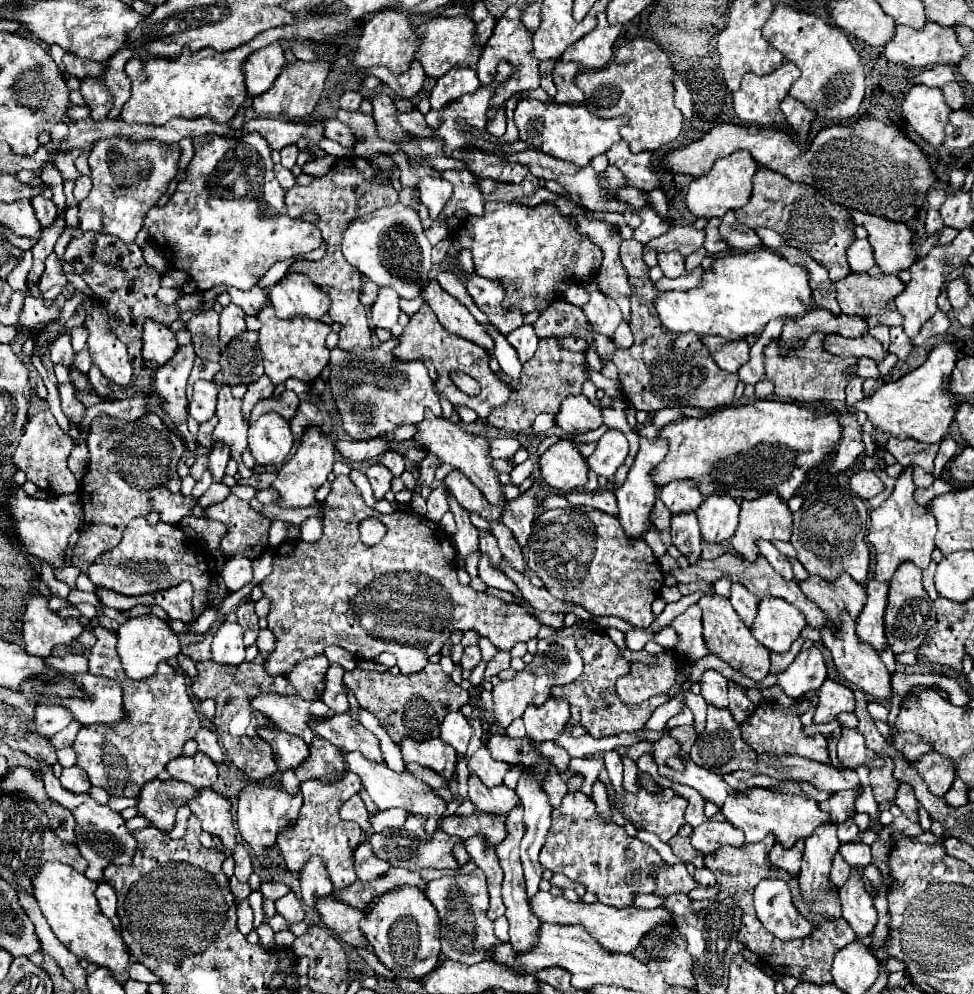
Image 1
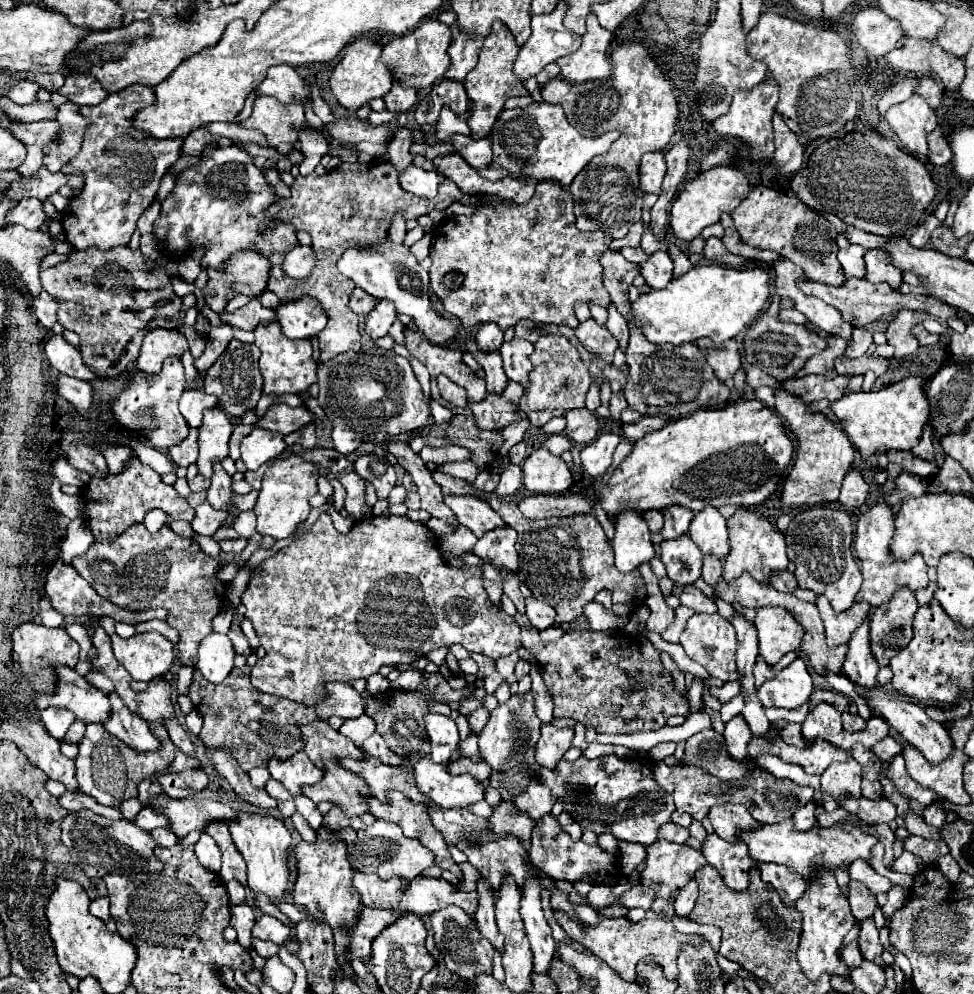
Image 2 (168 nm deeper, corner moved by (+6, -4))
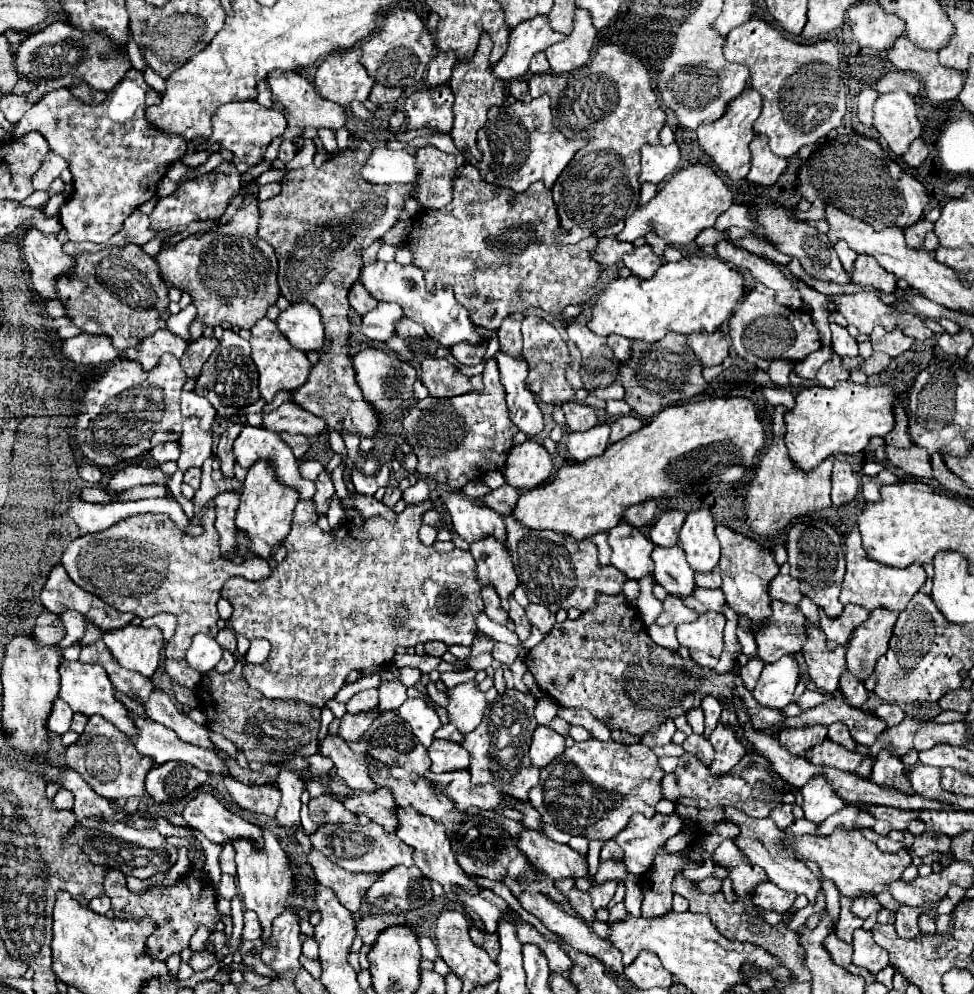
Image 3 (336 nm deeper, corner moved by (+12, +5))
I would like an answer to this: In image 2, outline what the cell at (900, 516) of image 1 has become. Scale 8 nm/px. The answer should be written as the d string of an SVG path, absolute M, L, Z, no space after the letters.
M884 501L882 505L870 507L856 523L854 551L856 551L856 557L860 561L860 569L862 569L862 577L864 577L860 593L856 595L856 601L868 601L872 607L878 607L884 601L890 601L892 591L896 591L896 587L900 587L900 585L906 585L912 591L928 585L926 563L918 553L912 555L908 561L898 561L892 555L890 543L892 543L892 537L894 537L894 531L896 531L894 517L896 515L894 515L892 507Z

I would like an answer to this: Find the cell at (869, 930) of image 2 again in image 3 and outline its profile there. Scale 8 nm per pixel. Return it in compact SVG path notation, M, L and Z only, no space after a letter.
M856 930L854 932L854 954L852 954L852 964L866 968L870 974L878 974L884 970L890 960L886 956L886 950L882 950L874 940L868 930Z

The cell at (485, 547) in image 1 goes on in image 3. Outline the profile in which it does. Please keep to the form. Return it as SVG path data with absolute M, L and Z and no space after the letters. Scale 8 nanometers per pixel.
M484 588L482 598L484 598L484 612L488 614L488 618L494 620L496 624L508 624L508 614L502 610L498 594L494 594L494 588Z

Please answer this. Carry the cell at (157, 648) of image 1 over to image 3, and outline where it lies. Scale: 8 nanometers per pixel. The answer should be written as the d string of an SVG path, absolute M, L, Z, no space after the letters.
M126 626L114 632L104 632L102 640L116 656L118 664L126 670L134 670L142 676L152 676L160 664L160 652L164 638L160 628L150 626Z

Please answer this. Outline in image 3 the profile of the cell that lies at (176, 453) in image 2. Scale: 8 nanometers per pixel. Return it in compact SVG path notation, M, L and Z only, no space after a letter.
M178 442L158 444L158 446L154 446L148 454L150 454L150 458L152 458L156 464L170 462L170 460L178 460Z

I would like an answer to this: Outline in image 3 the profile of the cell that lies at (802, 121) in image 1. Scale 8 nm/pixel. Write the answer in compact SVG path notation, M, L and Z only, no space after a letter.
M756 136L750 142L750 152L752 152L752 168L746 180L756 186L774 186L778 176L786 168L786 158L774 156L766 140L762 140L762 136Z

